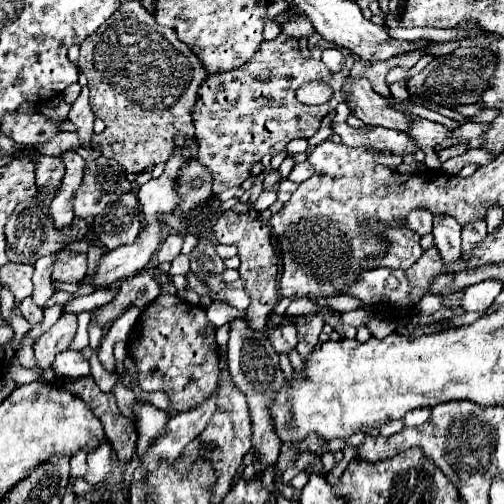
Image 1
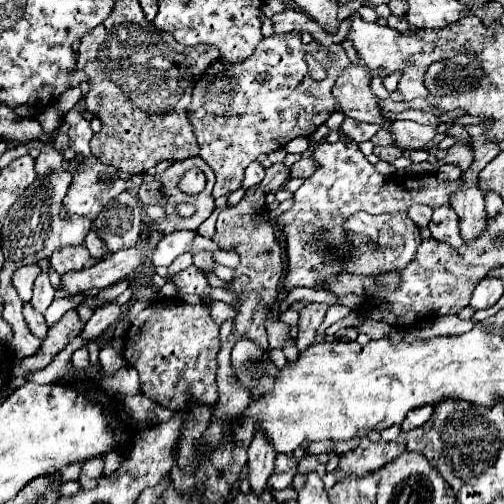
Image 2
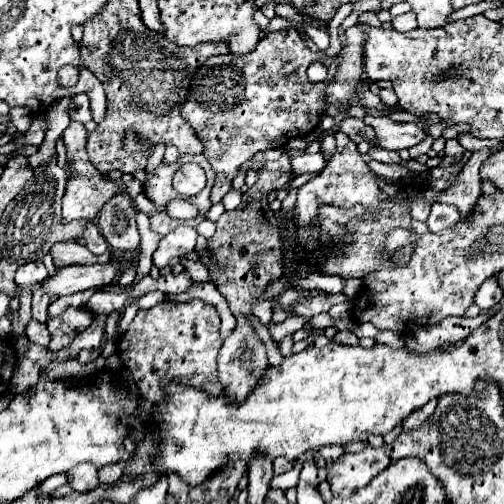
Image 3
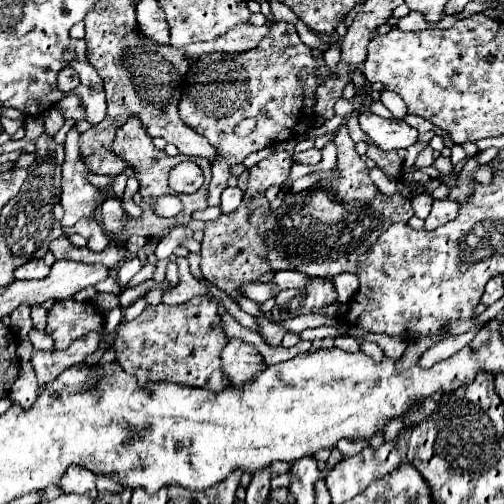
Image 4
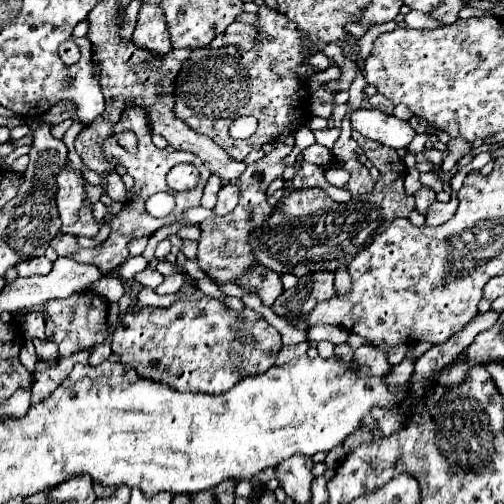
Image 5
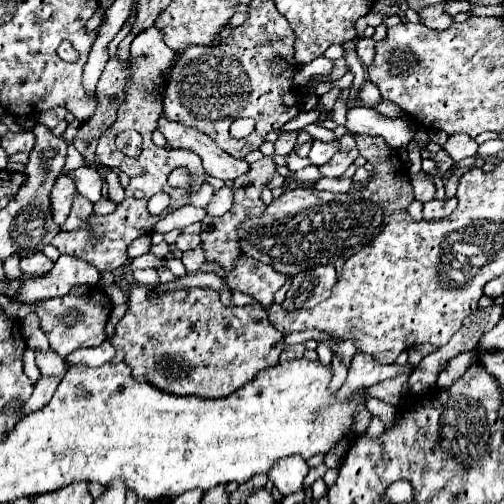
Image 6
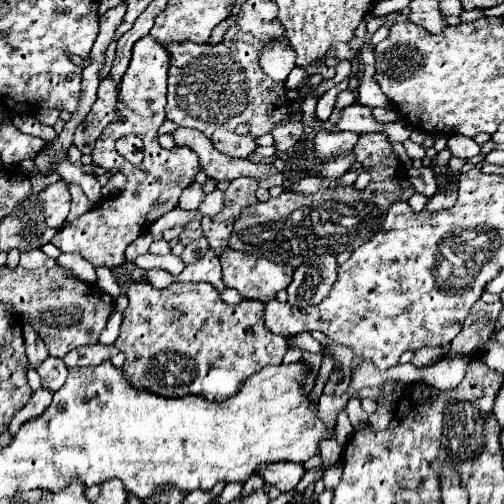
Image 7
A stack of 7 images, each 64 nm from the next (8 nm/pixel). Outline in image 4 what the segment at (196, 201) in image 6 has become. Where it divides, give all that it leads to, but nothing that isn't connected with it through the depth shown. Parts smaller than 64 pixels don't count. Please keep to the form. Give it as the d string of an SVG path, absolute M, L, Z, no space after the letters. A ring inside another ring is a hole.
M272 22L270 32L254 50L240 54L204 54L190 66L184 76L178 114L184 124L206 136L208 142L220 150L216 164L212 164L212 180L208 186L210 206L220 204L220 194L226 188L234 164L244 162L248 154L268 144L274 146L308 132L316 116L316 88L322 84L326 72L324 60L312 54L290 22ZM242 118L256 118L258 122L256 130L246 138L234 134L234 126Z

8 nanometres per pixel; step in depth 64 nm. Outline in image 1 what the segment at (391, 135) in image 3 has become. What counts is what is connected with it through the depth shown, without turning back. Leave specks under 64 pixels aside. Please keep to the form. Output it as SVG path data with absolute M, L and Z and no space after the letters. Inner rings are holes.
M410 120L410 130L406 132L412 140L416 140L418 148L428 152L434 150L434 146L442 144L444 140L452 138L454 132L444 128L442 124L434 124L430 120Z

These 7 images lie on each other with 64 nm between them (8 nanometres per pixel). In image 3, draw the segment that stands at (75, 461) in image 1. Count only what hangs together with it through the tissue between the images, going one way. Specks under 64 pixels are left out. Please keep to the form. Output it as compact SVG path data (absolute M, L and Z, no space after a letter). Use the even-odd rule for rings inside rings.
M66 473L51 476L39 485L37 495L40 497L45 494L52 494L57 488L67 483L68 476Z

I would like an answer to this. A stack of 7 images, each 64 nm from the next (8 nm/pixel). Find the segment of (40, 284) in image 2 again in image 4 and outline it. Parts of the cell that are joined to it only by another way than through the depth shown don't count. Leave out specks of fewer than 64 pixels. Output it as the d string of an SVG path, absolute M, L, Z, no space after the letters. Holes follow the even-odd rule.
M32 306L32 328L36 330L46 328L46 308L44 306Z

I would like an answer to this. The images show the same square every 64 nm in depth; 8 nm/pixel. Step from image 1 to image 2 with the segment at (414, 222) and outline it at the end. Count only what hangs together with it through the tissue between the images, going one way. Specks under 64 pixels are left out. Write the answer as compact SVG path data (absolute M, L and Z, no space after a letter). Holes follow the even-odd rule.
M414 204L414 206L408 210L408 216L416 222L416 226L418 226L418 228L424 228L424 226L428 226L428 222L430 222L432 208L422 206L422 204Z

